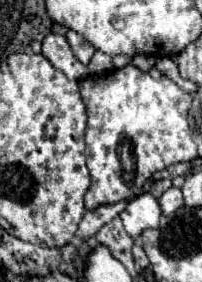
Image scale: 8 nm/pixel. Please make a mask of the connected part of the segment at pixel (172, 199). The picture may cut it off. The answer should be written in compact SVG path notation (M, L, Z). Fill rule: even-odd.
M169 188L169 190L161 196L159 204L161 204L161 210L163 210L163 214L165 214L165 216L169 216L169 214L171 214L171 212L175 212L175 210L179 210L179 208L183 206L181 190L179 190L179 188Z

